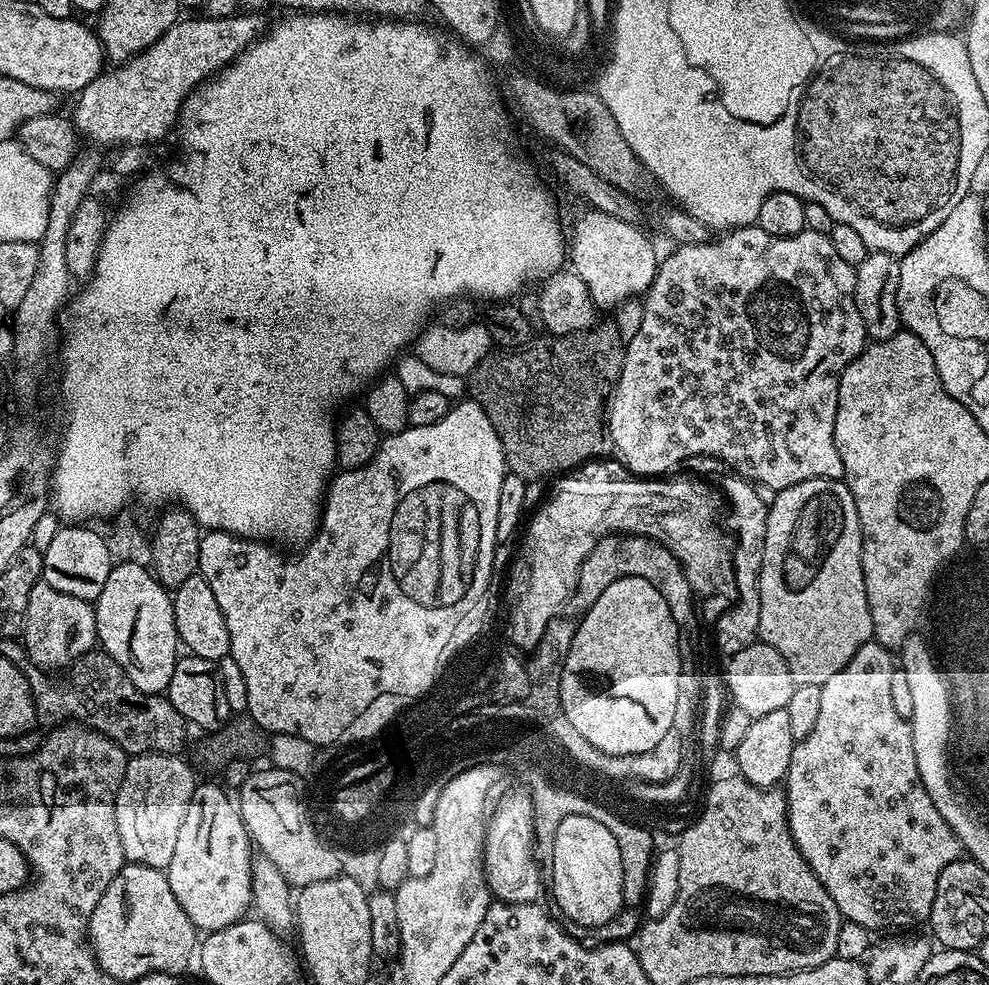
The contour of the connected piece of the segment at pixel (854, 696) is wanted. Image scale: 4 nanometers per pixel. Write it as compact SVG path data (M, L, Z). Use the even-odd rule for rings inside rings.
M869 642L858 649L854 658L850 658L850 662L846 662L846 666L838 670L838 674L833 674L825 684L820 685L822 703L819 704L818 718L807 736L796 741L786 777L788 829L794 838L797 850L802 854L802 858L806 858L810 870L814 870L822 886L826 886L830 898L834 898L834 906L838 906L841 917L850 922L858 922L858 926L866 926L876 934L879 934L883 928L908 928L911 924L920 923L923 925L934 906L934 890L938 890L938 874L942 874L942 870L946 870L950 862L961 859L962 856L960 839L956 837L946 818L942 818L938 806L934 806L918 772L918 758L914 756L911 723L904 720L902 714L898 714L898 710L894 710L890 694L890 674L893 667L893 653L878 643Z

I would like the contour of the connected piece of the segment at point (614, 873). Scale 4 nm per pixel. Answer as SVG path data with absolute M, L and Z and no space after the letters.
M583 811L564 818L554 834L552 896L560 907L559 915L573 925L593 928L610 922L625 907L622 894L622 854L603 819Z

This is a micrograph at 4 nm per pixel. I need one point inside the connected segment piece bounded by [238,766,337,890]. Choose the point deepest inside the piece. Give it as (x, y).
(272, 817)

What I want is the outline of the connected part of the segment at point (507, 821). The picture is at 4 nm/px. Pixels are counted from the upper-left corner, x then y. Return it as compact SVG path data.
M529 789L506 791L490 812L484 833L484 877L487 878L489 891L501 903L535 903L539 899L542 872L534 859L535 827Z

